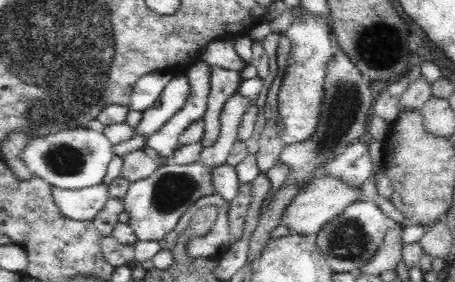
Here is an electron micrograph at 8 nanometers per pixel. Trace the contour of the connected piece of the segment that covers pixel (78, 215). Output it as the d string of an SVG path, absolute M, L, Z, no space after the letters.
M100 183L80 189L64 189L52 186L52 197L64 217L78 222L93 222L96 214L110 199L108 183Z

